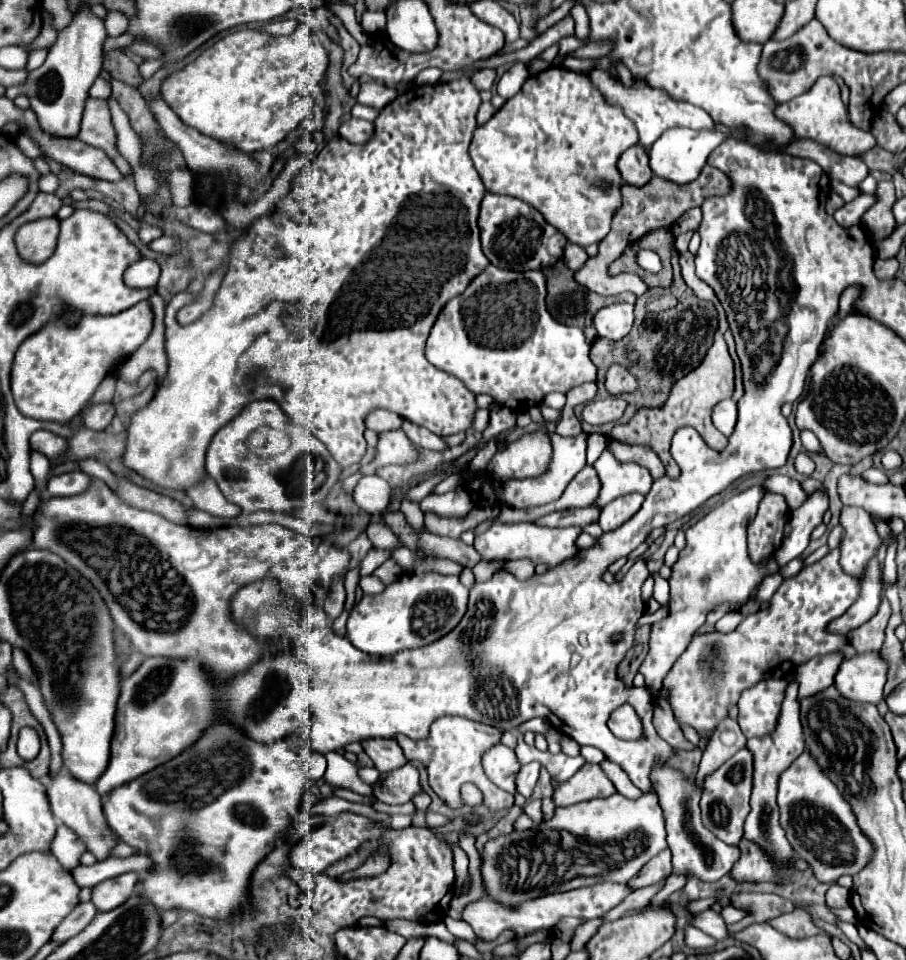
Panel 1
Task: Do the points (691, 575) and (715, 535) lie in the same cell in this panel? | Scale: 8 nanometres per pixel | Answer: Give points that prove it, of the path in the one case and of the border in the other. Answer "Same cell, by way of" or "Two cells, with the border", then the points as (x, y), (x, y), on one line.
Same cell, by way of (703, 556)

